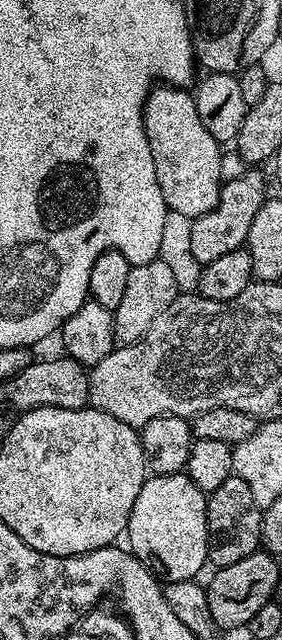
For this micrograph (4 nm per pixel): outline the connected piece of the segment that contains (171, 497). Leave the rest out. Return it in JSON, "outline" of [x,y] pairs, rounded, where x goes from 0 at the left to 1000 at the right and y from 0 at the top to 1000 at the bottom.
{"outline":[[[652,738],[518,745],[493,781],[465,794],[454,858],[560,898],[589,897],[599,909],[695,905],[699,895],[734,884],[741,869],[730,783],[730,767],[706,764]]]}

